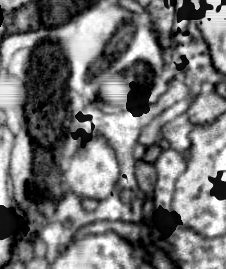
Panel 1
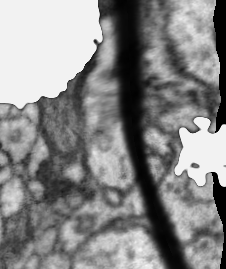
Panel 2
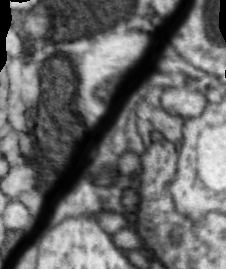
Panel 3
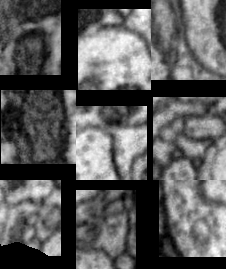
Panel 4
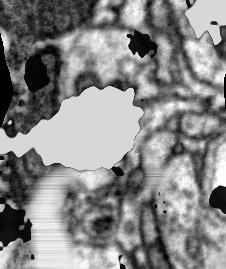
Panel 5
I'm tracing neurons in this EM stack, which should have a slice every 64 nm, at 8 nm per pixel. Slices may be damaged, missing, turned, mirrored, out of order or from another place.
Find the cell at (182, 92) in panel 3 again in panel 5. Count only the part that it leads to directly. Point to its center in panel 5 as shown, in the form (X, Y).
(196, 126)

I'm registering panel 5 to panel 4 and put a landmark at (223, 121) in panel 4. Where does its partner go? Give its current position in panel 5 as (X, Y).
(221, 114)

